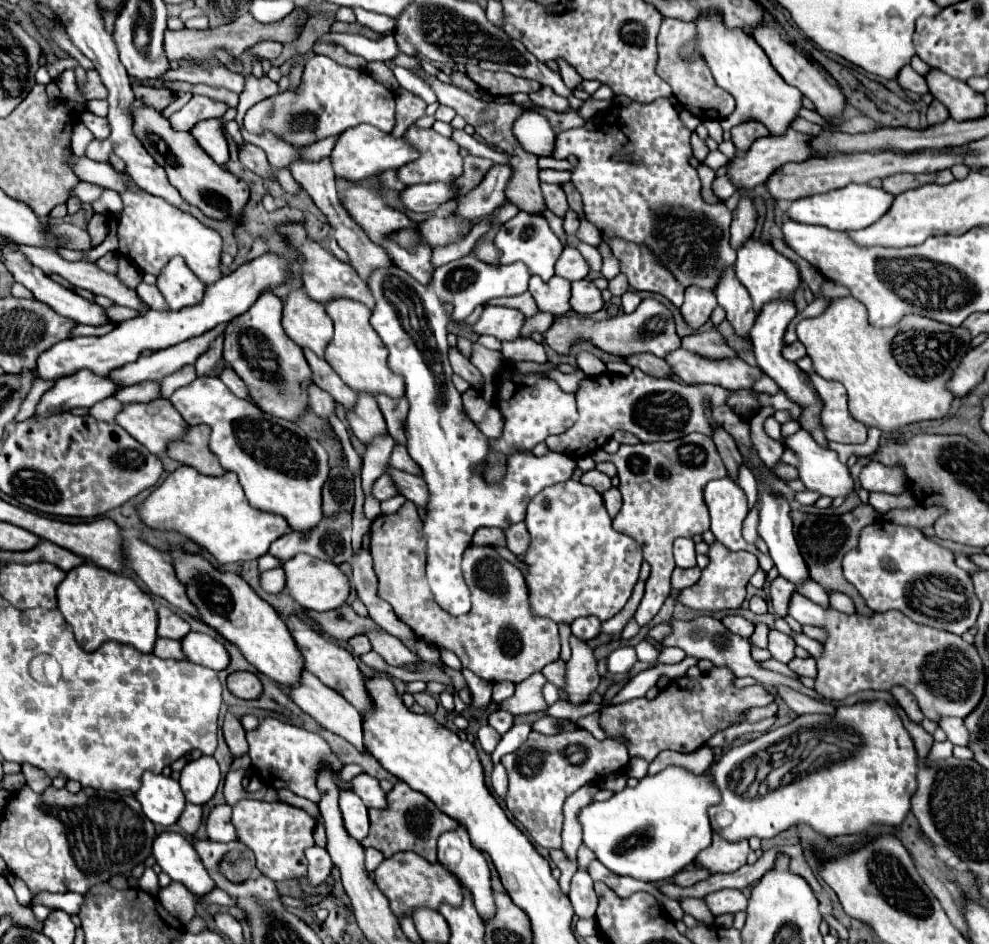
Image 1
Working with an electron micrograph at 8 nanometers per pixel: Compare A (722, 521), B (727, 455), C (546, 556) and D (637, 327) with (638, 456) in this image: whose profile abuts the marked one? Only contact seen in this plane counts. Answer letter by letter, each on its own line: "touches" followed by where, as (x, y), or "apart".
A: touches (704, 499)
B: touches (719, 455)
C: touches (629, 537)
D: apart

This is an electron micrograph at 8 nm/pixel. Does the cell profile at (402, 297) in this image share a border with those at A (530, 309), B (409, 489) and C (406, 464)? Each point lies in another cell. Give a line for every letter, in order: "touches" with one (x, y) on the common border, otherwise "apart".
A: touches (505, 296)
B: touches (427, 489)
C: touches (413, 459)

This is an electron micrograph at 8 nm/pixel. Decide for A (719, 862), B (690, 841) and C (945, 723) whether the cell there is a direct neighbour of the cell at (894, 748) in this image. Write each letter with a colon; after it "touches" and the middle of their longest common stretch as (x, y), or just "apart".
A: touches (728, 839)
B: touches (715, 804)
C: apart

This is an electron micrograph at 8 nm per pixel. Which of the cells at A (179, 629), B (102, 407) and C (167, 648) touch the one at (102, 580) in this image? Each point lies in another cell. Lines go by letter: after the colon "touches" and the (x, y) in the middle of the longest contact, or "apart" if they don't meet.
A: touches (157, 622)
B: apart
C: touches (153, 644)

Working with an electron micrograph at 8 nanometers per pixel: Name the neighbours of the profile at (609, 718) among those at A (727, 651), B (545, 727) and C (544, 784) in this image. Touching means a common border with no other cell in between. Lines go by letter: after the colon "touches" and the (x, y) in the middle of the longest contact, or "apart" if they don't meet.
A: touches (727, 669)
B: apart
C: touches (628, 750)

